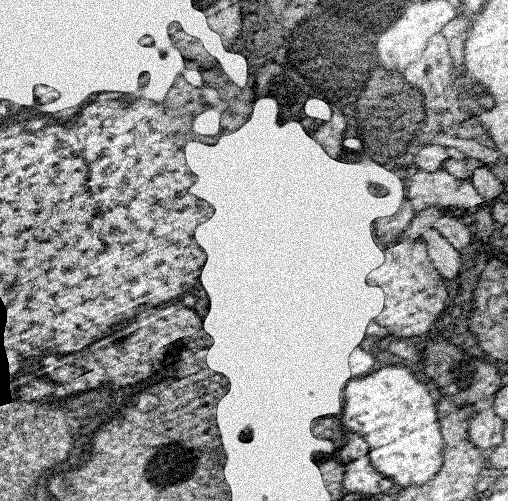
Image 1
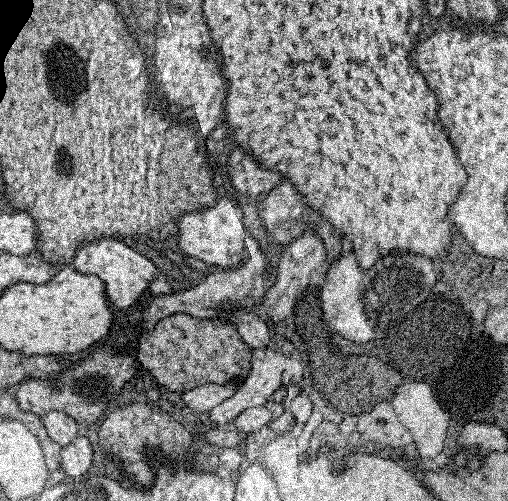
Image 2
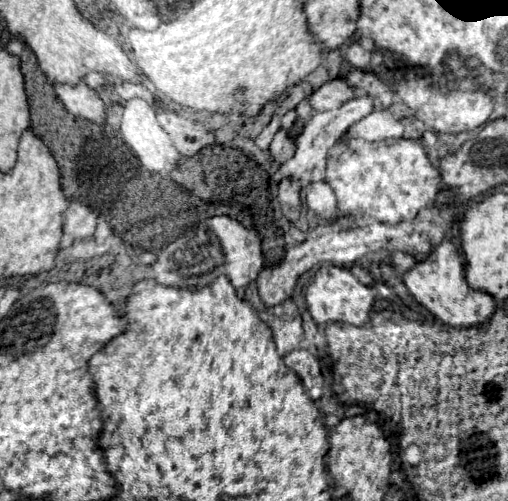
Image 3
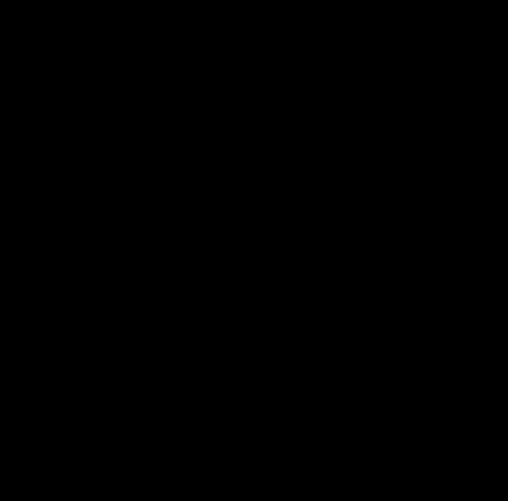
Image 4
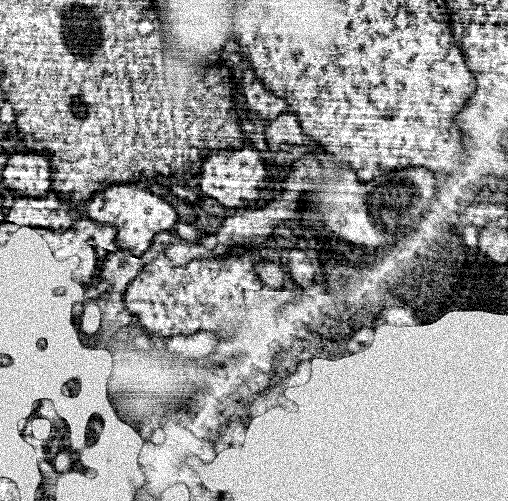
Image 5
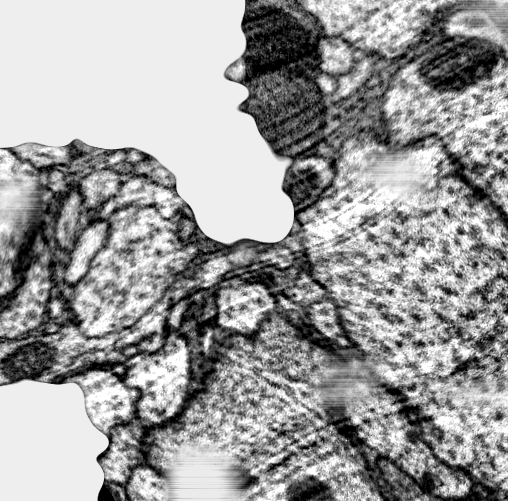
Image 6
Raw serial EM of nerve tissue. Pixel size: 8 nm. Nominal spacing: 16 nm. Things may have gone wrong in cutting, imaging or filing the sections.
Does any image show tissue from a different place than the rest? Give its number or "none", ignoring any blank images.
none

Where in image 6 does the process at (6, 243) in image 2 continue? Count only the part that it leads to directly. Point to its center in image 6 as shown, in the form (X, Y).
(148, 492)

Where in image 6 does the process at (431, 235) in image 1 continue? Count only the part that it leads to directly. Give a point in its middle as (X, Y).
(87, 245)

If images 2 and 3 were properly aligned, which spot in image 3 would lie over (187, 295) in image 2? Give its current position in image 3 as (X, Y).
(379, 245)

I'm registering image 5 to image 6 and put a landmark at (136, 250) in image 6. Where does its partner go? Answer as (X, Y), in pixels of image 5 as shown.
(206, 301)

